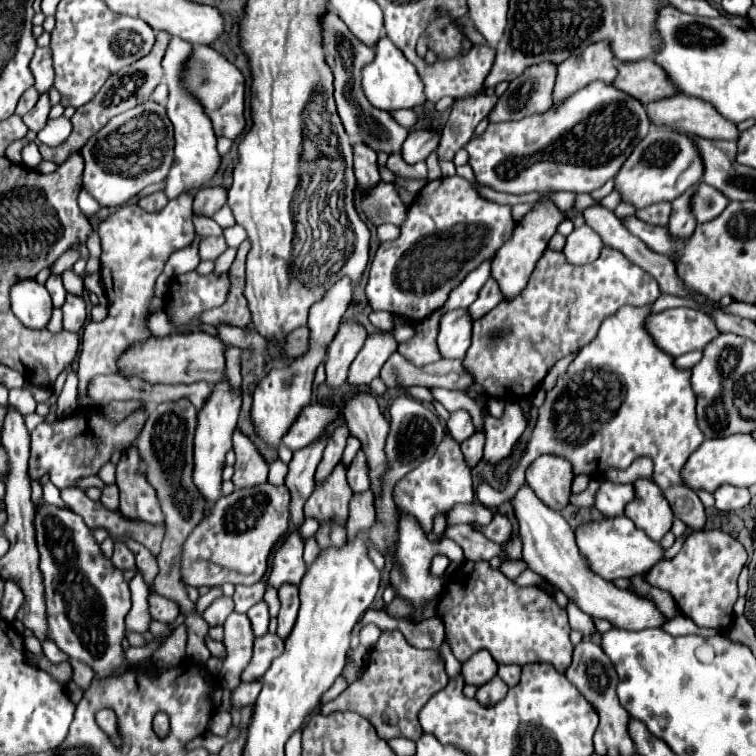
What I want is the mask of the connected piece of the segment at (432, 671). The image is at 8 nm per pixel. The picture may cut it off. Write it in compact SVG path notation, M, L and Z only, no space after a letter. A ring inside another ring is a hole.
M399 630L381 632L379 642L369 652L365 674L361 680L353 682L345 692L341 692L335 700L321 706L321 714L331 712L357 712L367 718L383 740L391 740L397 736L405 736L417 740L423 730L417 722L417 712L449 682L443 664L439 662L439 654L433 650L417 650L409 646L405 636Z

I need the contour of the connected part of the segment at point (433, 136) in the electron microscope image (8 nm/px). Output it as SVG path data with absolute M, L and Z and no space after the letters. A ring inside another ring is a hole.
M417 130L411 132L403 144L401 156L407 164L415 164L415 162L423 162L427 160L427 156L437 148L439 144L439 134L431 132L431 130Z

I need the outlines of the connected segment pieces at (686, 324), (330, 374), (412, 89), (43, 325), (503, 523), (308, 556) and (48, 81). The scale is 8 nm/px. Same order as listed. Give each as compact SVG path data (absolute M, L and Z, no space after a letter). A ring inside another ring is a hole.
M671 308L649 316L647 330L665 350L675 358L693 350L703 350L719 330L707 312L693 308Z
M341 324L339 332L335 334L333 342L327 348L327 358L325 358L327 386L331 390L343 388L349 364L355 360L355 356L361 350L365 338L367 338L367 334L365 334L363 326L359 326L359 324Z
M383 36L377 42L375 60L369 62L365 70L361 70L361 76L363 76L363 82L361 82L363 92L375 108L381 108L381 110L419 108L427 102L425 94L423 94L421 78L417 74L417 68L413 68L413 64L409 64L409 60L405 60L403 52L387 36Z
M21 280L11 288L11 306L13 314L29 330L47 330L51 320L53 304L45 286L35 280Z
M499 512L493 514L491 524L487 524L487 526L472 524L472 526L476 530L483 532L483 534L485 534L491 542L495 542L495 544L503 544L503 542L509 540L509 536L511 536L511 520L509 520L505 514L499 514Z
M309 538L309 540L305 542L305 554L303 554L305 564L311 566L311 564L317 560L317 556L319 556L319 546L317 546L315 538Z
M37 48L31 60L31 72L35 76L35 88L39 94L47 92L53 86L53 64L51 48Z

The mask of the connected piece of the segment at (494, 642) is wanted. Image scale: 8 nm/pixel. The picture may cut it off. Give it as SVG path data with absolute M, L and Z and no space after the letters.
M465 560L463 568L455 576L451 576L443 588L439 596L439 604L437 604L437 616L445 624L445 642L449 644L453 656L459 662L469 660L469 656L479 650L489 650L491 656L497 660L497 664L525 666L531 662L547 662L547 664L553 664L557 672L565 672L571 664L573 644L569 640L571 628L569 628L565 608L561 608L555 602L555 598L551 598L543 588L517 586L501 570L493 570L489 562Z

